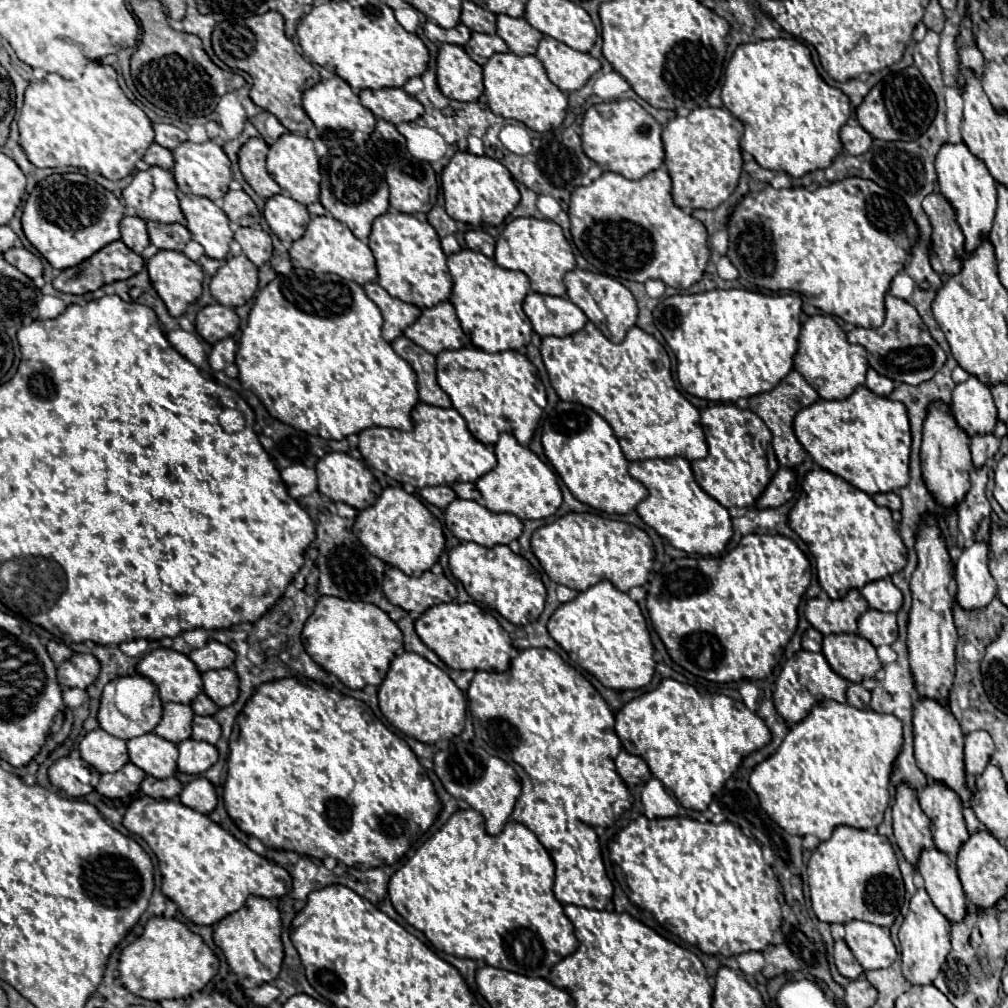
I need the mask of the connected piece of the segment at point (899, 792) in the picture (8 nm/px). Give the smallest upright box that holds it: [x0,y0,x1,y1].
[892,783,934,865]

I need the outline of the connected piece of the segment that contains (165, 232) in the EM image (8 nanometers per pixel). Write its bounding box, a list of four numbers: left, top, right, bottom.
[148,221,192,251]

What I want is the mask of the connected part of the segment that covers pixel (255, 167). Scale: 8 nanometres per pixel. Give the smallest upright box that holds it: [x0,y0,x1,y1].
[238,137,282,199]

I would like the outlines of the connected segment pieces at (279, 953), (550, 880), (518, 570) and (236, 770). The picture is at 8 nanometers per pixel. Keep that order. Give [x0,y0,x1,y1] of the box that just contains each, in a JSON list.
[[214,897,284,989],[388,809,578,977],[448,543,544,625],[224,677,440,867]]

